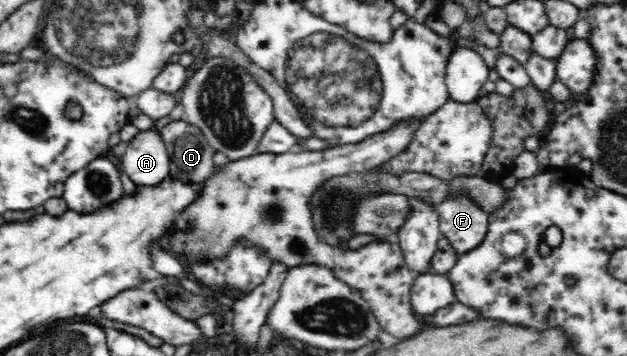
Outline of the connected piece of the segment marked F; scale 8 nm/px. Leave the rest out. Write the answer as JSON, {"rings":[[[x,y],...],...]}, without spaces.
{"rings":[[[464,190],[448,191],[437,211],[442,236],[458,254],[482,244],[488,230],[488,214]]]}

